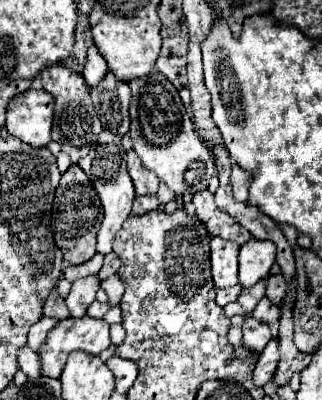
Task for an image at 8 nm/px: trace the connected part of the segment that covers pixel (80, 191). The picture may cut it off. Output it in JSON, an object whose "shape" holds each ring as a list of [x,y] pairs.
{"shape":[[[71,165],[61,177],[61,183],[57,187],[55,201],[53,201],[53,217],[51,217],[55,243],[63,251],[65,261],[69,261],[71,265],[81,265],[97,253],[95,243],[97,243],[97,231],[101,221],[103,221],[103,209],[97,191],[93,189],[91,181],[81,171],[81,167]]]}

